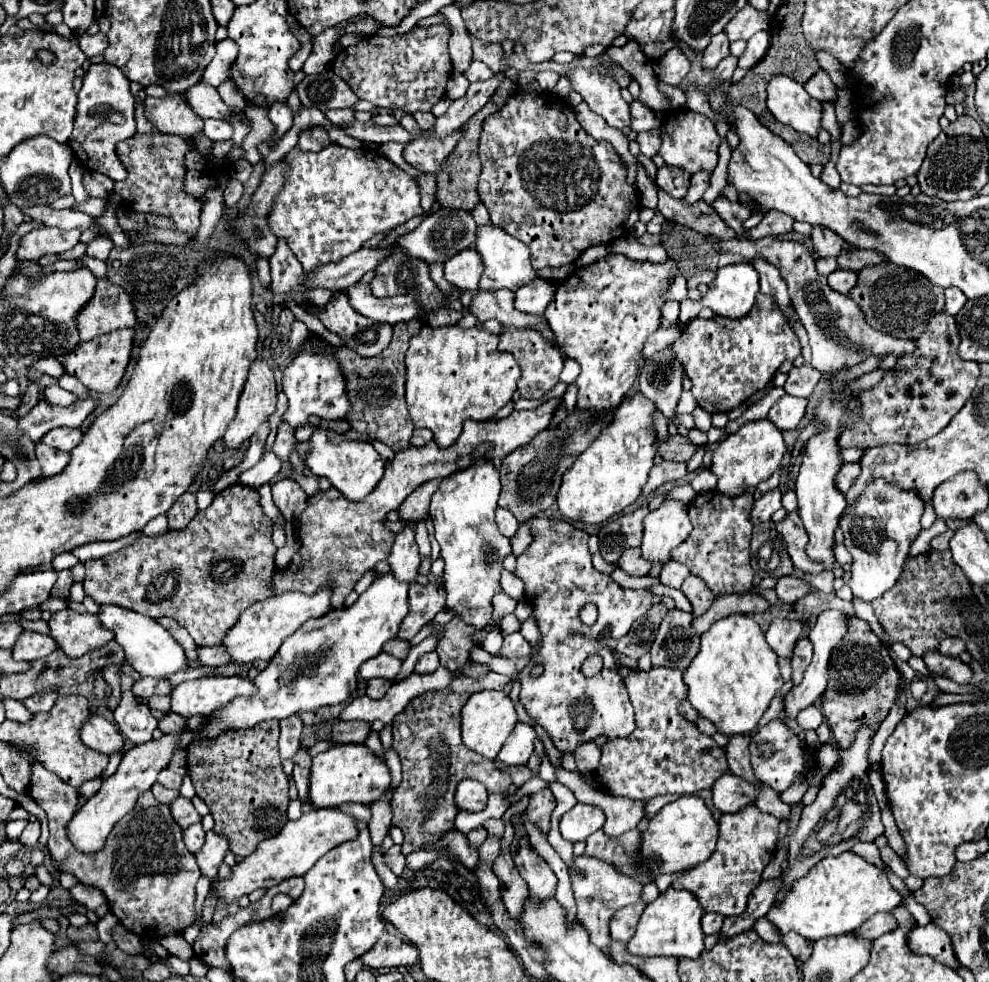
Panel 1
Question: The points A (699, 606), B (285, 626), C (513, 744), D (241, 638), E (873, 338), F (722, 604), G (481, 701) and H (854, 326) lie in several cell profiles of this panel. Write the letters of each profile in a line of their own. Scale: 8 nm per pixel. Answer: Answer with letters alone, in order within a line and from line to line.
A
B D
C
E H
F
G

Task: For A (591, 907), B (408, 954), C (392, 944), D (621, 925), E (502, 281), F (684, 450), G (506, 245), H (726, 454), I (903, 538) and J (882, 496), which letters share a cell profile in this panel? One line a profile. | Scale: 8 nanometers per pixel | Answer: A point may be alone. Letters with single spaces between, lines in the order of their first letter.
A
B C
D
E G
F
H
I J

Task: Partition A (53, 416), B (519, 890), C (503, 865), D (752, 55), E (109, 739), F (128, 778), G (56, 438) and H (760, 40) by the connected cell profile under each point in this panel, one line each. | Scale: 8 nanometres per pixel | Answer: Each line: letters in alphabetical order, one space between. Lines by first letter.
A
B C
D H
E
F
G

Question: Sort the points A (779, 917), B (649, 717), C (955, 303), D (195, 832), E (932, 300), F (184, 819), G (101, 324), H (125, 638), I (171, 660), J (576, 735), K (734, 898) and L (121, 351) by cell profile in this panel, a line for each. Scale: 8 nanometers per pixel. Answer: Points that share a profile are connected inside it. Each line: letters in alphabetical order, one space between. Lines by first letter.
A
B
C
D
E
F
G
H I
J
K
L

